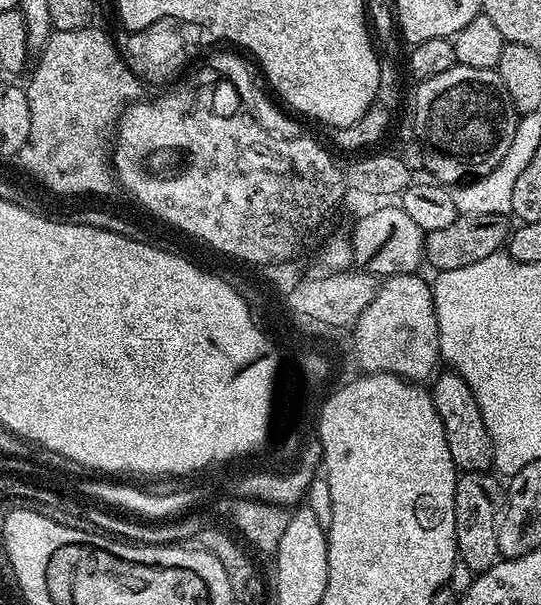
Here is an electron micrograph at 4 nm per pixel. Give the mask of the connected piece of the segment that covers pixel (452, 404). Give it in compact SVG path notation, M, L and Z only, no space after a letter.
M443 371L432 380L434 383L431 394L435 409L439 413L439 421L443 421L443 433L447 437L447 449L451 449L453 463L461 473L489 471L493 467L493 446L487 433L487 425L483 425L483 413L479 413L475 393L471 393L471 385L467 385L467 381L463 381L463 377L456 371Z

